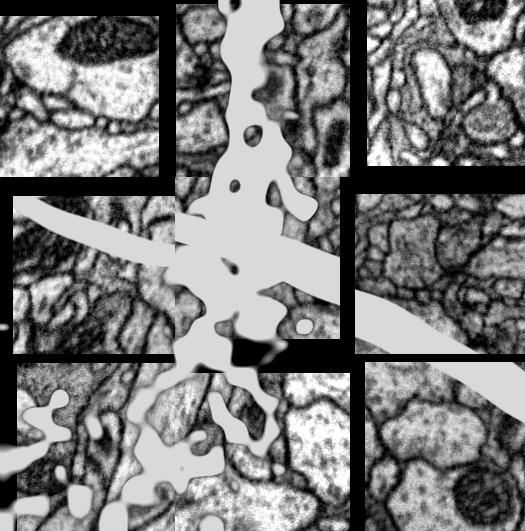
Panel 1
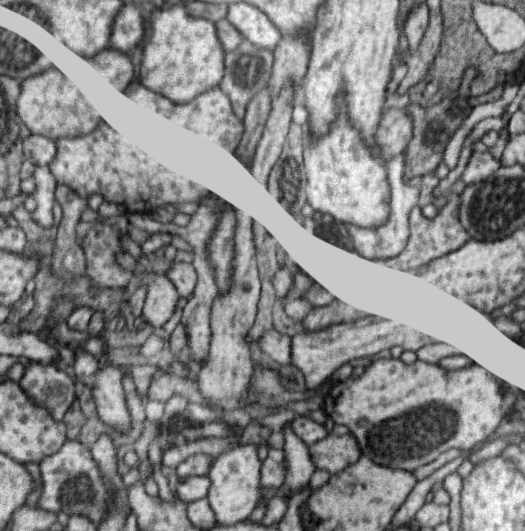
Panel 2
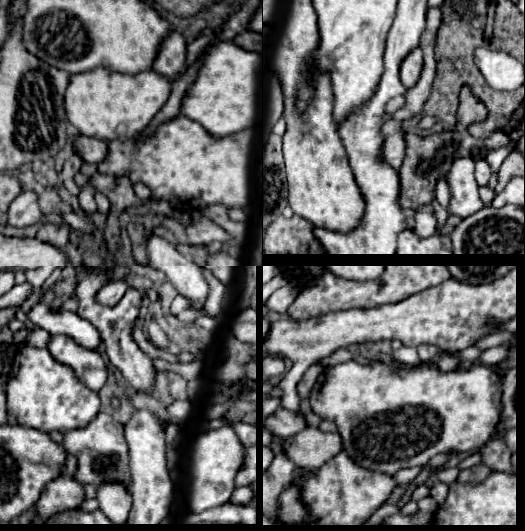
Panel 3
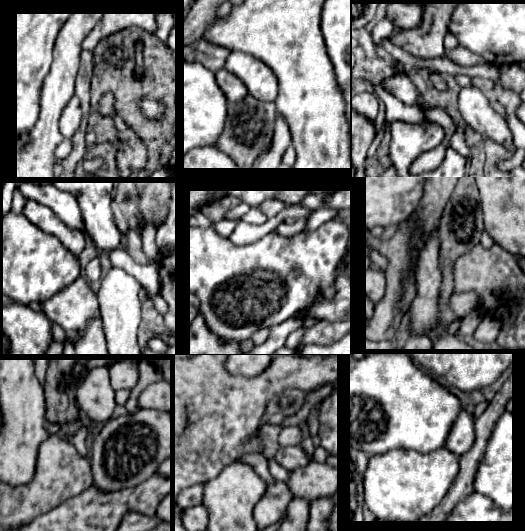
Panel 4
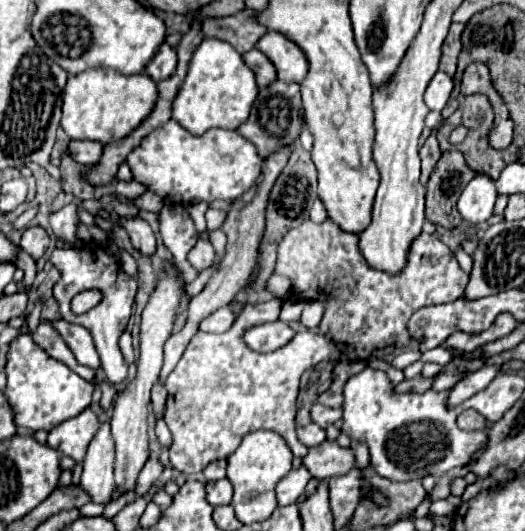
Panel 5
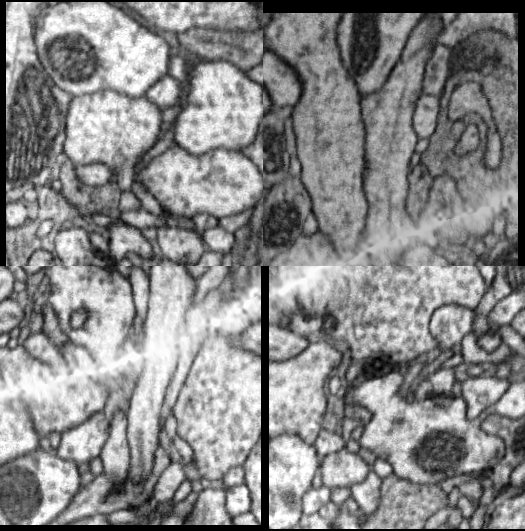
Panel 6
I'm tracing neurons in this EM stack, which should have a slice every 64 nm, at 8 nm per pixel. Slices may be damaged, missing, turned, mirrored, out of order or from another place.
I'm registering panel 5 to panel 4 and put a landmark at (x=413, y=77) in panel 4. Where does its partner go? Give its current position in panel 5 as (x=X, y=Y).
(x=85, y=213)

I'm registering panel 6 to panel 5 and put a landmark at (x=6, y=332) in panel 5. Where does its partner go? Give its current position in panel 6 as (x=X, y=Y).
(x=5, y=349)

